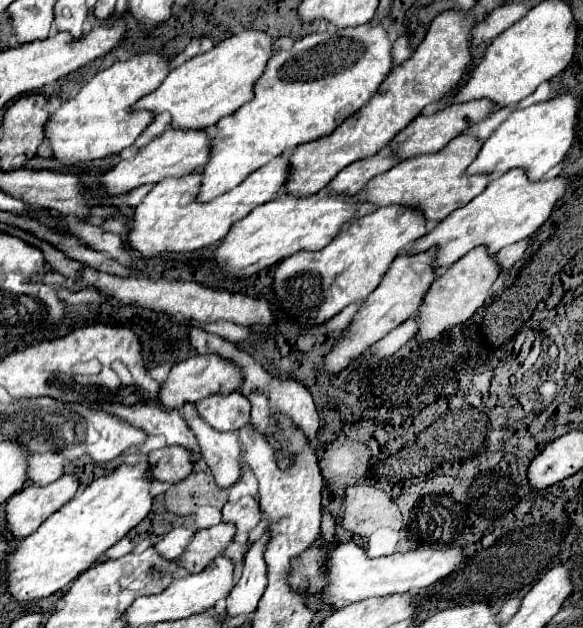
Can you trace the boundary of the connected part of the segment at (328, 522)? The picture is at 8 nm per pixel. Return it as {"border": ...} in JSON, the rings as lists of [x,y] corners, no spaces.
{"border":[[[323,512],[323,522],[321,522],[321,530],[323,530],[323,538],[325,542],[333,542],[333,536],[335,536],[335,522],[331,518],[329,512]]]}

